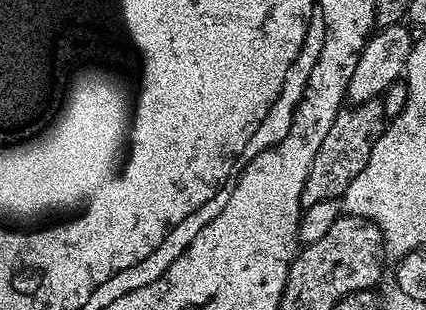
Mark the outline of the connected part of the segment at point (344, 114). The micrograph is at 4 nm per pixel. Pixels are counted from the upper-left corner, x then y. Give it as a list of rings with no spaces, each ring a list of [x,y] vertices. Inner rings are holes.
[[[370,99],[340,108],[333,125],[325,133],[325,141],[321,141],[321,146],[317,148],[313,165],[309,165],[309,173],[305,177],[305,185],[299,198],[300,208],[316,205],[318,202],[338,200],[353,181],[353,177],[357,177],[357,173],[365,169],[369,153],[373,153],[373,145],[378,141],[386,124],[382,100]]]

